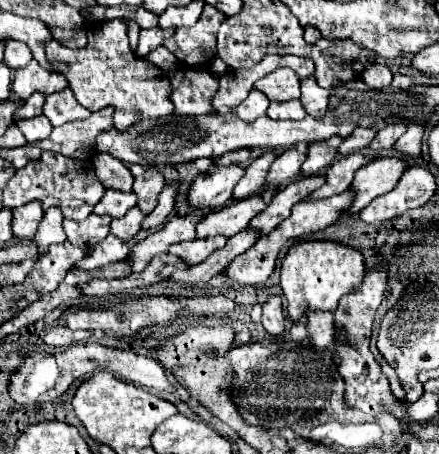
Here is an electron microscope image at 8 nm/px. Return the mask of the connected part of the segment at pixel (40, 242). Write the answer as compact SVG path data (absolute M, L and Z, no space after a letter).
M49 208L45 212L45 218L43 218L43 222L35 234L39 254L45 254L51 244L61 244L67 240L61 222L63 222L63 214L59 212L59 208Z

